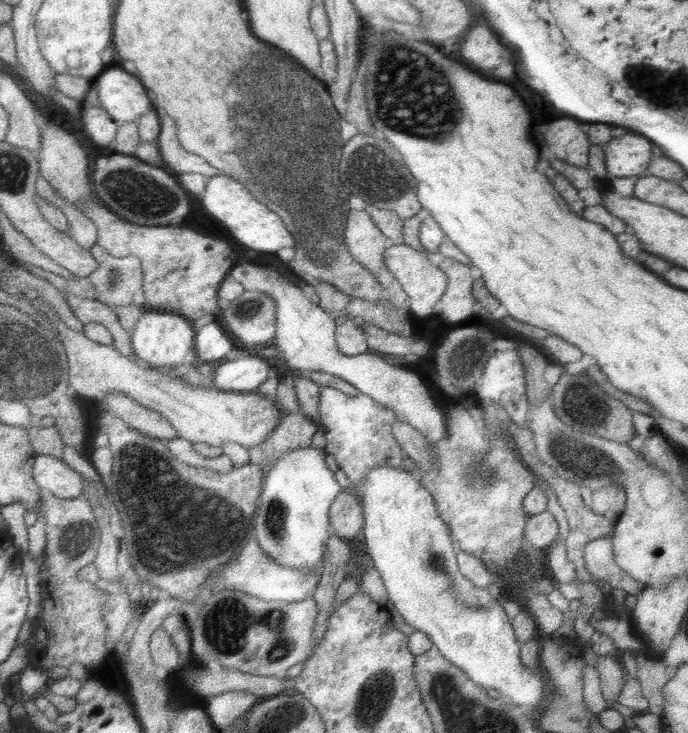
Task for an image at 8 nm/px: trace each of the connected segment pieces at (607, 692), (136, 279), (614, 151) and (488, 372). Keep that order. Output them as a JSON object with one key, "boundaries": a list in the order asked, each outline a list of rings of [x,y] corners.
{"boundaries":[[[[597,656],[597,664],[595,664],[595,670],[599,672],[599,688],[601,688],[601,694],[603,694],[603,700],[607,704],[607,710],[611,710],[611,704],[617,702],[619,694],[621,694],[621,688],[625,686],[623,684],[623,664],[621,660],[615,656]]],[[[93,246],[91,254],[97,260],[97,270],[89,276],[91,288],[97,290],[95,302],[111,308],[131,306],[133,296],[143,290],[141,260],[135,256],[109,256],[99,246]]],[[[625,134],[621,138],[611,138],[603,150],[605,150],[605,166],[609,178],[631,178],[641,176],[649,168],[649,156],[651,156],[651,144],[643,136]]],[[[505,350],[505,352],[493,352],[485,364],[483,376],[479,378],[479,384],[475,386],[473,392],[479,402],[487,404],[487,402],[495,402],[499,404],[509,418],[519,424],[519,426],[527,426],[527,418],[529,418],[529,400],[527,400],[527,384],[525,384],[525,366],[521,362],[521,356],[517,350]]]]}

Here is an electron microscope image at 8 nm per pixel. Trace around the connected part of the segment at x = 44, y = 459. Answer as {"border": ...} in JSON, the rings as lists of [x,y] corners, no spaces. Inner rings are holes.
{"border":[[[37,456],[33,462],[33,480],[43,490],[63,500],[73,500],[83,496],[85,480],[81,474],[71,470],[63,460],[53,456]]]}

